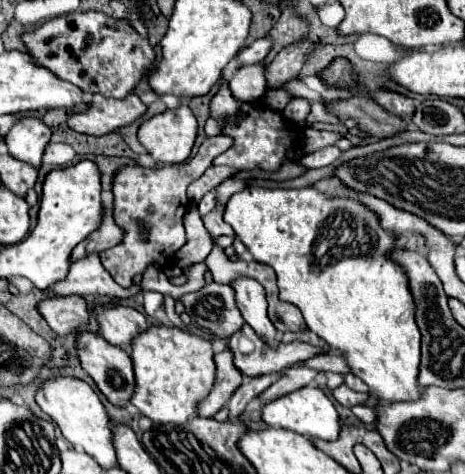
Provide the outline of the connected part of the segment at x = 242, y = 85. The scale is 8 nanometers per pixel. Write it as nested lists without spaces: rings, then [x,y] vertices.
[[[242,66],[228,80],[230,92],[238,102],[256,102],[266,94],[264,86],[264,66]]]

